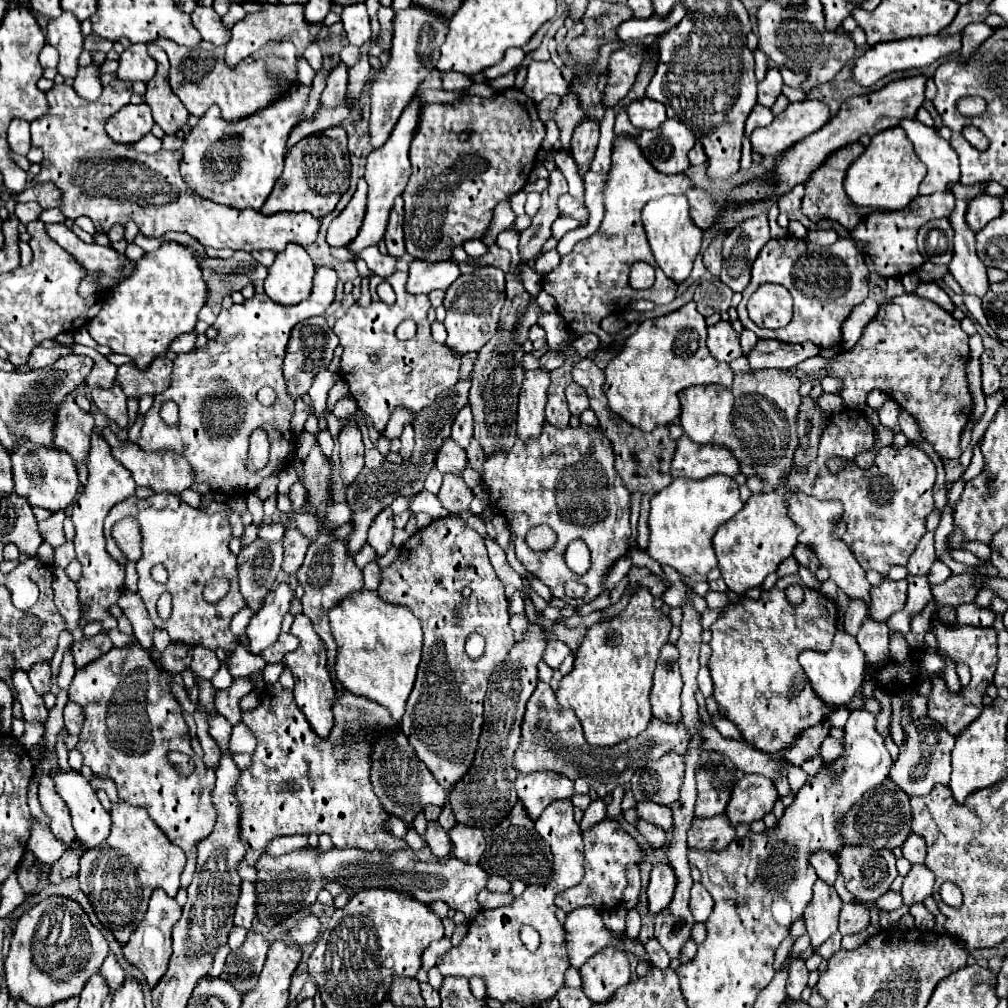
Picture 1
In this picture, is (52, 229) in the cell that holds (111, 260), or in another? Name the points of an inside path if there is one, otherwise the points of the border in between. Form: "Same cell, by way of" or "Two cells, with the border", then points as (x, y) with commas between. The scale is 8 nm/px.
Same cell, by way of (109, 264)

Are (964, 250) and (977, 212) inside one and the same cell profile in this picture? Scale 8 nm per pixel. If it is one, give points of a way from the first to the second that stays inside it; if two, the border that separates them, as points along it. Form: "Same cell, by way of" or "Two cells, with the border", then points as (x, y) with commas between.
Two cells, with the border (968, 203), (968, 208), (966, 211), (966, 221), (969, 225), (969, 228), (971, 228), (971, 230), (976, 233)

